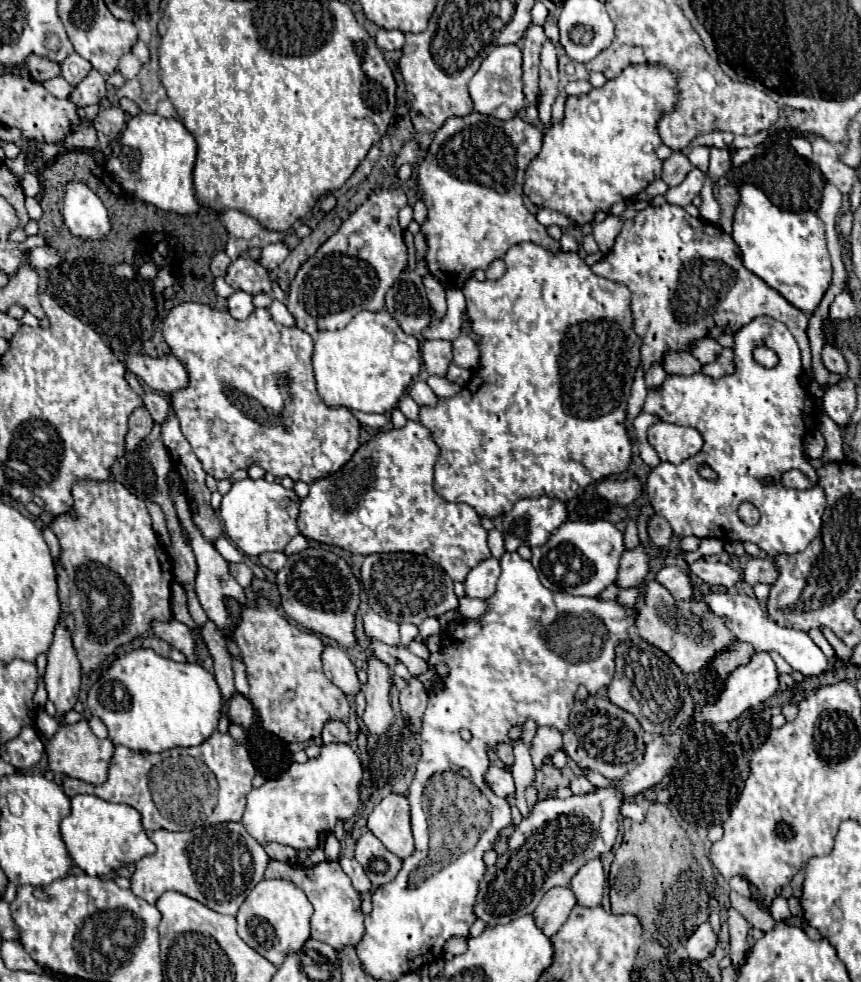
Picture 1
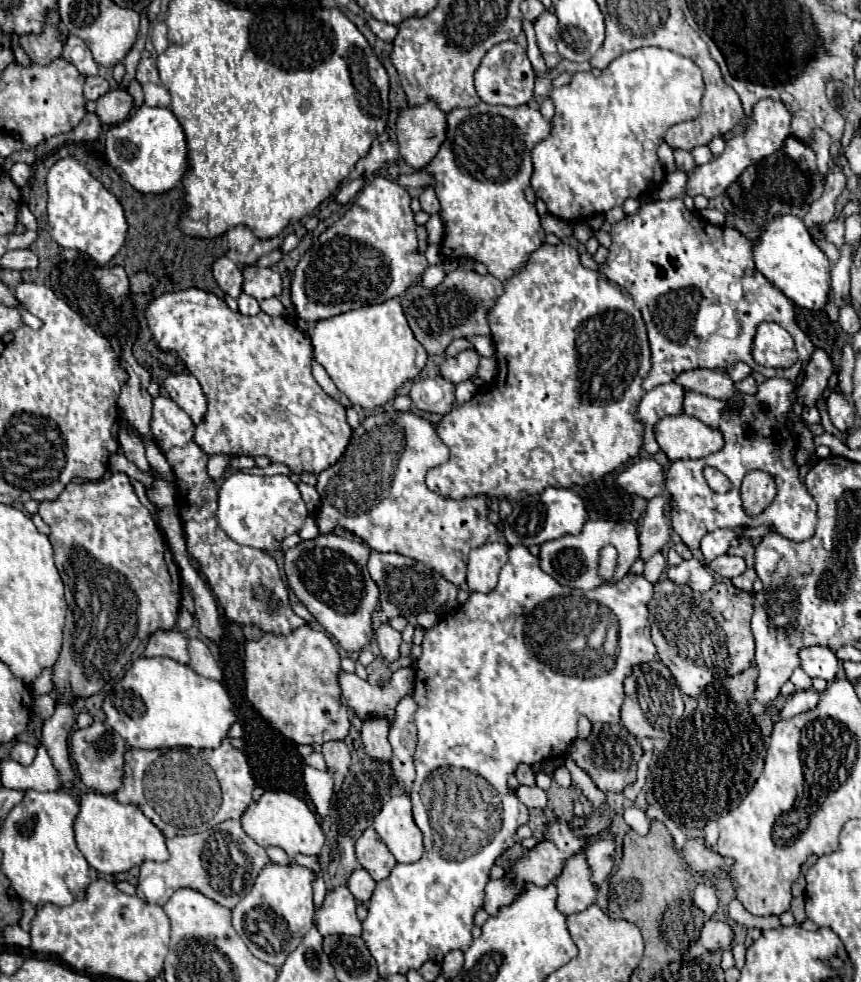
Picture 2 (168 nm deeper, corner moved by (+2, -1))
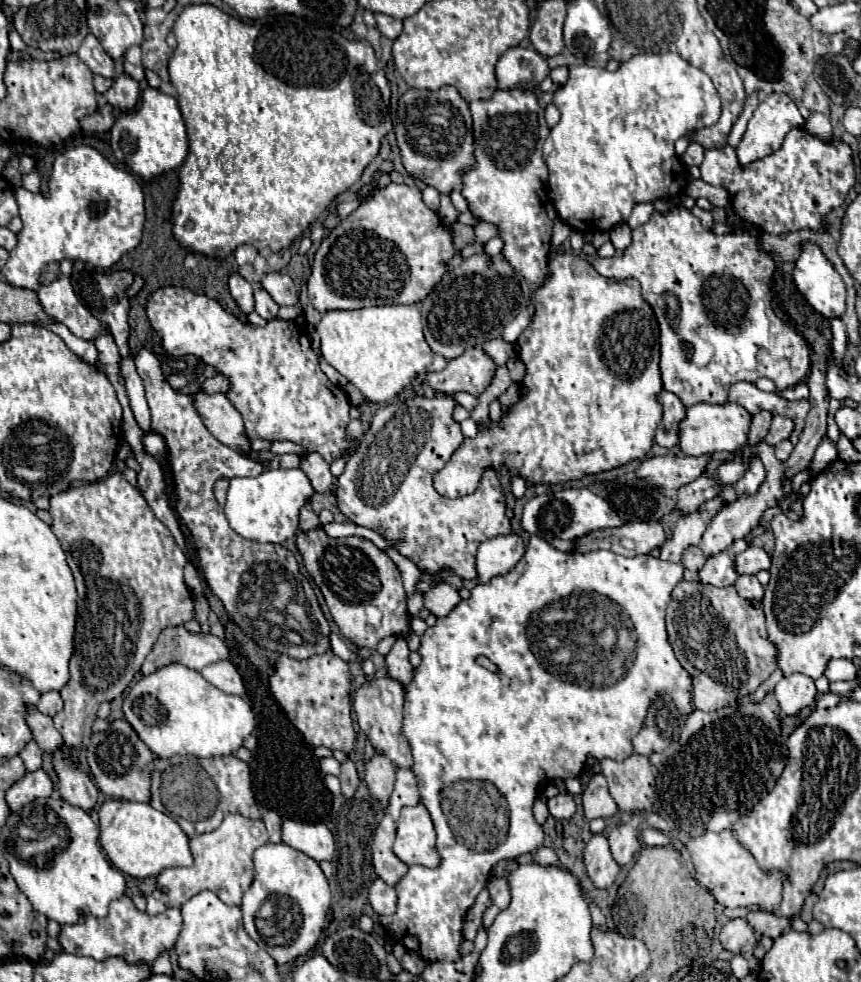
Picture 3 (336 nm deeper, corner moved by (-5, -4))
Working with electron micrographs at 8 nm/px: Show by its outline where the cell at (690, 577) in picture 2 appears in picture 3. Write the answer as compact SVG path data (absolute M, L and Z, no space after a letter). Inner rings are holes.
M729 550L717 554L717 556L711 556L707 558L705 566L699 570L699 578L703 584L713 584L713 586L731 586L735 584L737 580L737 570L735 570L735 564L733 564L733 556Z

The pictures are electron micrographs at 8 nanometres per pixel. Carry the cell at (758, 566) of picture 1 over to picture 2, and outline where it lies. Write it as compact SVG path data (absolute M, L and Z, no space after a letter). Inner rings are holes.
M746 569L740 577L732 579L732 585L738 587L738 589L742 589L742 591L752 593L752 583L754 583L754 579L756 579L756 571L754 571L754 569Z

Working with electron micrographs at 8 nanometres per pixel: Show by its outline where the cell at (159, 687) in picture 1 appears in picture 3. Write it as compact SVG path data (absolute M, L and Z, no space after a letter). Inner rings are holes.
M169 664L143 676L127 694L123 712L139 738L159 758L229 756L241 748L243 740L257 726L251 704L245 698L221 692L197 670L183 664Z

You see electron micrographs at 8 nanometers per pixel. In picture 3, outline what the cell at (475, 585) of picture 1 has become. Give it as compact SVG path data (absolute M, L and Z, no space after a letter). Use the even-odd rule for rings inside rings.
M517 534L495 536L479 546L477 580L489 582L493 576L507 574L525 554L525 542Z

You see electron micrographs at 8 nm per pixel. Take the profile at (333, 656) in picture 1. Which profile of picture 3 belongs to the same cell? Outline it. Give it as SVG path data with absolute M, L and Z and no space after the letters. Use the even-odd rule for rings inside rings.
M387 676L387 680L383 680L383 682L375 680L373 684L363 684L361 688L357 688L355 690L355 700L353 700L353 708L355 708L357 724L359 724L361 732L365 732L365 736L373 744L375 752L387 756L393 762L395 768L411 768L413 766L413 756L411 756L409 742L405 740L405 736L401 732L403 698L405 698L403 686ZM385 682L387 682L387 688L383 686Z

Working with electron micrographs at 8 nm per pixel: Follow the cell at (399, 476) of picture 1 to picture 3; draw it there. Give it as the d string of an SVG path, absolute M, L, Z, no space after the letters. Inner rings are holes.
M415 396L405 402L381 406L373 416L369 432L363 434L359 448L349 458L345 472L339 476L337 502L341 512L355 524L373 528L383 536L395 540L395 548L411 558L419 570L435 574L441 568L455 570L465 580L475 580L475 554L481 542L499 534L511 532L511 522L505 516L505 492L499 484L493 468L483 470L483 492L475 492L463 498L449 500L433 488L433 476L449 462L453 452L461 446L463 434L453 420L453 408L457 406L453 396Z

